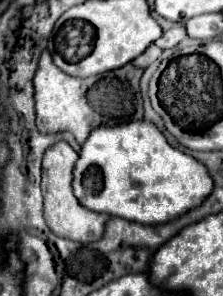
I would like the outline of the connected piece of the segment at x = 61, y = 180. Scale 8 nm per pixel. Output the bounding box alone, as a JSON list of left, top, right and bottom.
[42,141,110,243]

